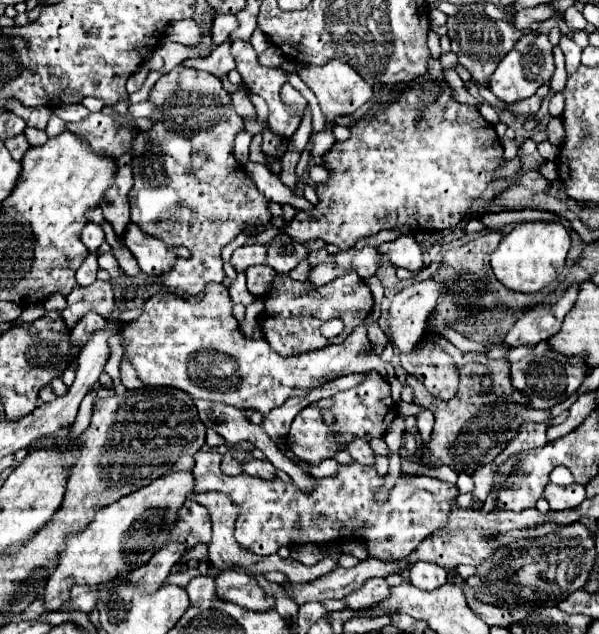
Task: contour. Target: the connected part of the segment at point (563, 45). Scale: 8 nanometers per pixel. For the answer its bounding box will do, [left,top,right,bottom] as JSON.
[560,37,582,75]

